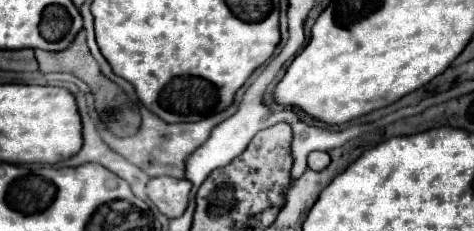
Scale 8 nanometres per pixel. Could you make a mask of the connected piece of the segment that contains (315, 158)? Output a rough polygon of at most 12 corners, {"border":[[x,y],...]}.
{"border":[[325,151],[309,155],[309,169],[321,171],[329,165]]}

